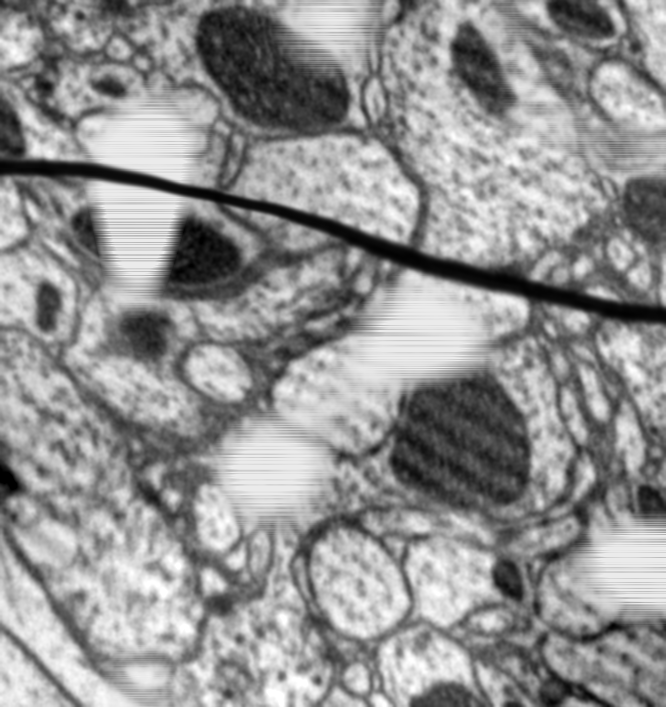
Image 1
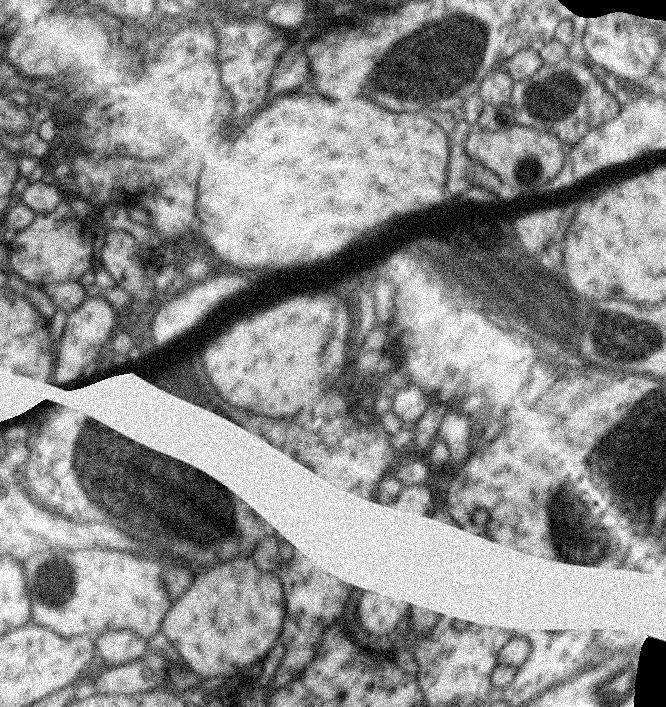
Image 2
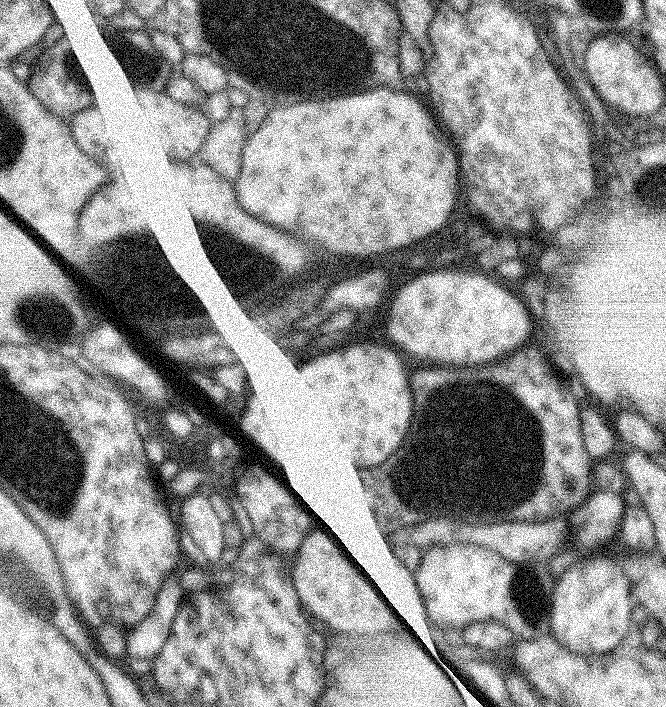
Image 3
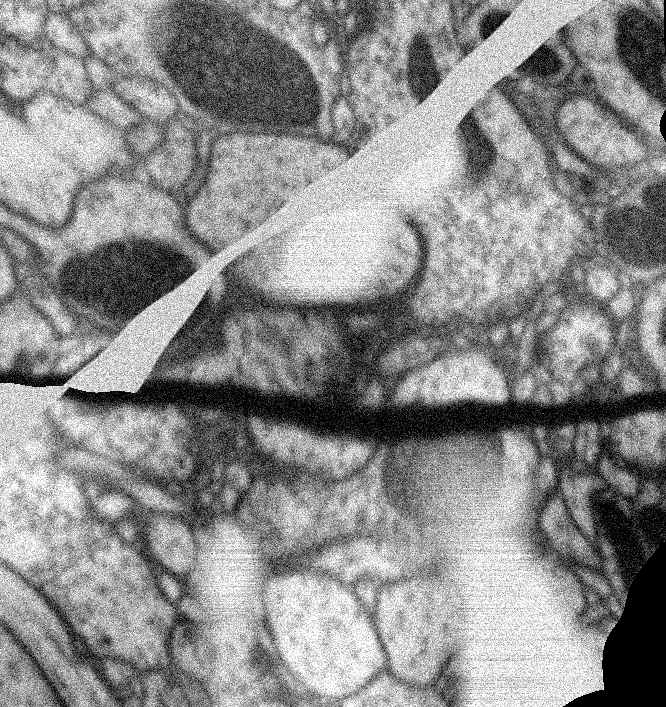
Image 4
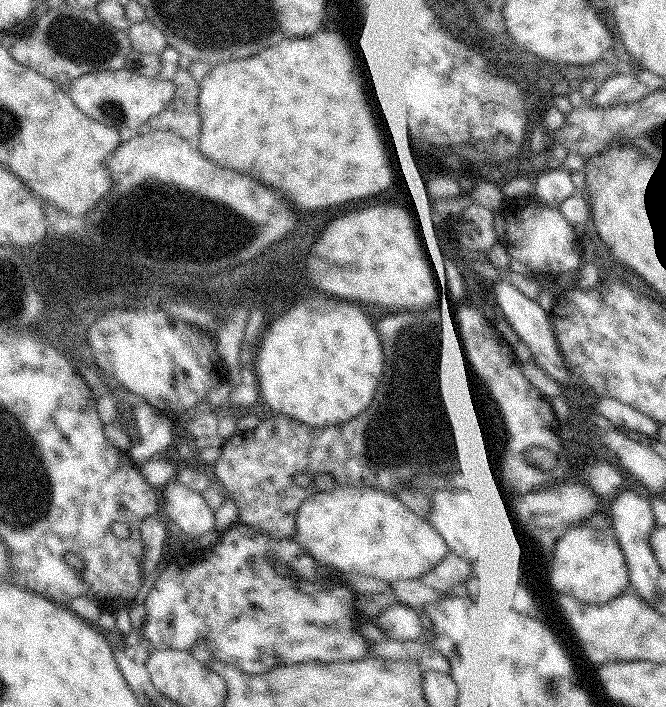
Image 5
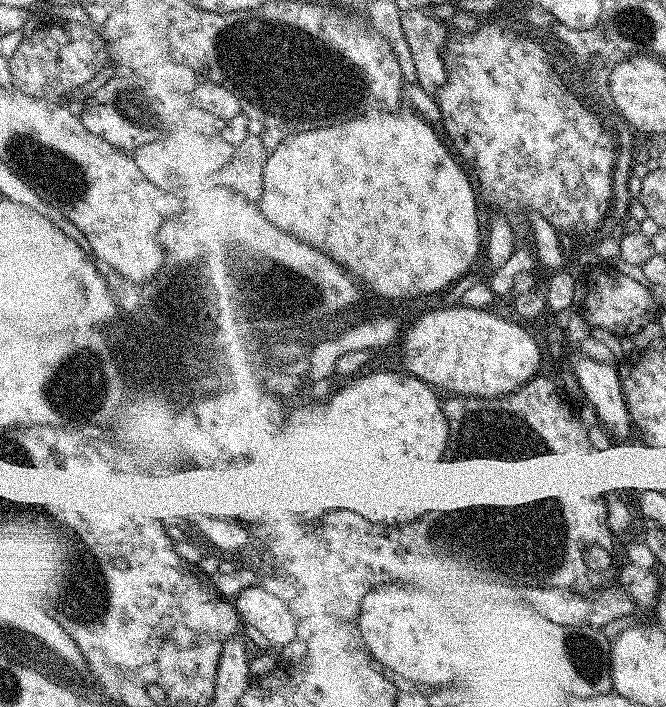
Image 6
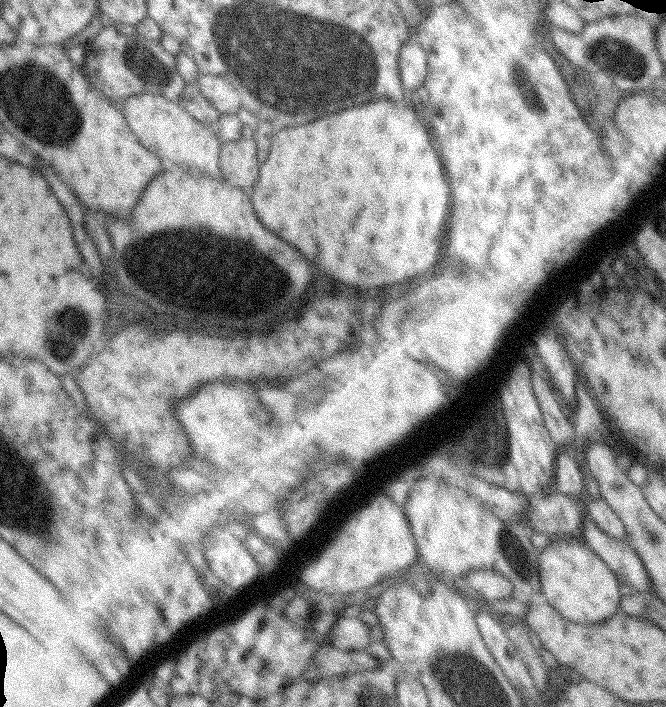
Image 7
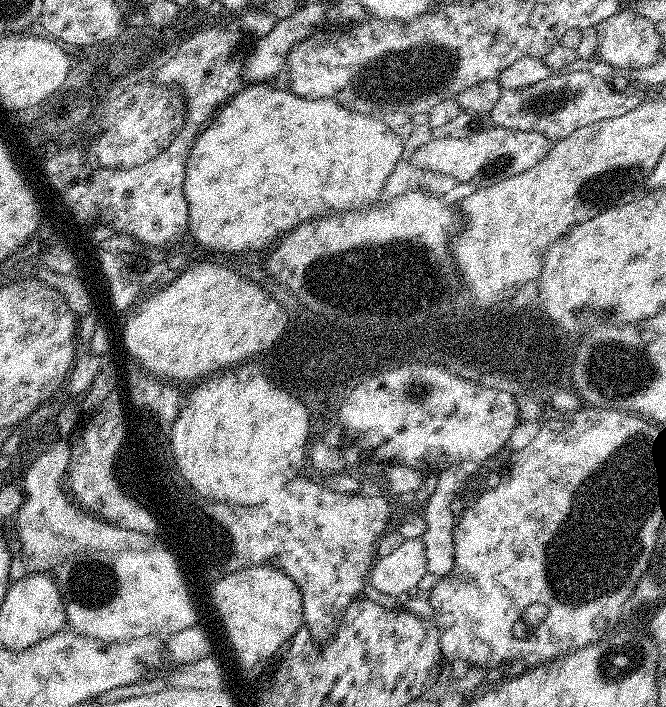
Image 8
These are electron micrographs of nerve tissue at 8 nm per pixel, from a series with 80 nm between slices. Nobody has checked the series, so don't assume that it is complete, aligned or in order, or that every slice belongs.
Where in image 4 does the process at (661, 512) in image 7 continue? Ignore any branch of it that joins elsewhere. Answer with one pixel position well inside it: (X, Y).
(618, 478)

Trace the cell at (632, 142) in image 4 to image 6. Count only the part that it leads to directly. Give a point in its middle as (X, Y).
(645, 91)

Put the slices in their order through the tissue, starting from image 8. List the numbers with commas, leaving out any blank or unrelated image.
8, 2, 5, 6, 3, 7, 1, 4

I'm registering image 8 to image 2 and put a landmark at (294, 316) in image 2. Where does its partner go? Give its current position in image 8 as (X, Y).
(257, 409)

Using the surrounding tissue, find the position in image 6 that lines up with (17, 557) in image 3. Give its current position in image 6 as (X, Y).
(48, 649)

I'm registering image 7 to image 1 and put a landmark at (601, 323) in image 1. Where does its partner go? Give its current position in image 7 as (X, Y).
(566, 308)

